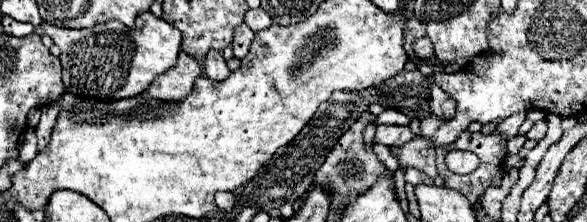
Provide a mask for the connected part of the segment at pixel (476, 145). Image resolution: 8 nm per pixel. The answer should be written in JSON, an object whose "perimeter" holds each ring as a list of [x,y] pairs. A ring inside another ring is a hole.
{"perimeter":[[[463,130],[463,132],[459,134],[459,138],[457,138],[453,144],[449,144],[449,148],[437,148],[437,168],[439,168],[439,176],[445,180],[445,188],[461,192],[461,194],[469,200],[469,204],[475,206],[475,202],[479,200],[479,196],[481,196],[487,188],[501,184],[501,178],[503,178],[503,166],[501,166],[501,162],[503,162],[505,156],[507,156],[507,140],[501,136],[499,130],[493,130],[491,134],[481,134],[481,132]],[[451,150],[469,150],[469,152],[475,152],[475,154],[479,156],[479,160],[481,160],[479,168],[477,168],[475,172],[467,174],[467,176],[453,174],[453,172],[445,166],[445,156],[447,156],[447,152],[451,152]]]}

